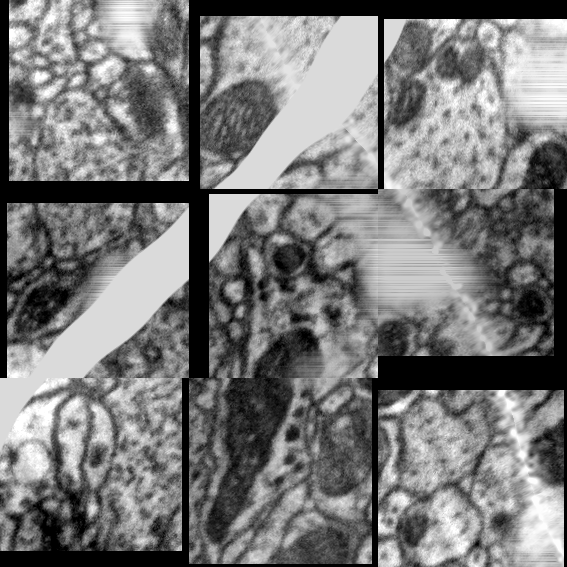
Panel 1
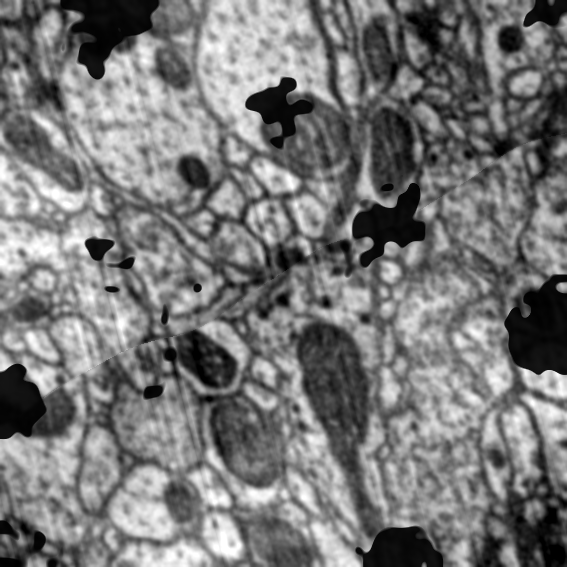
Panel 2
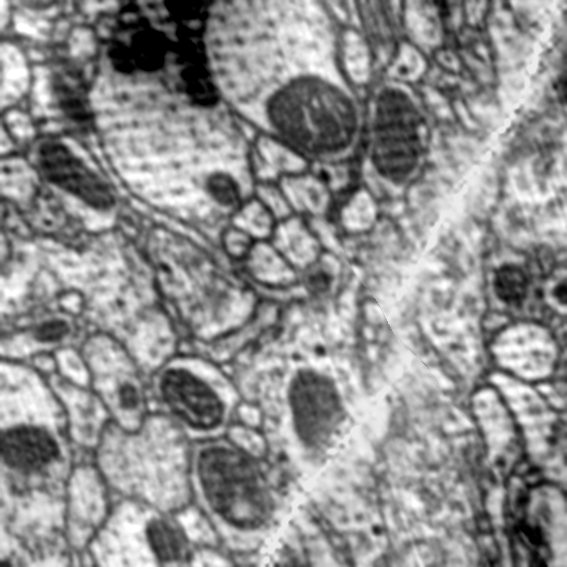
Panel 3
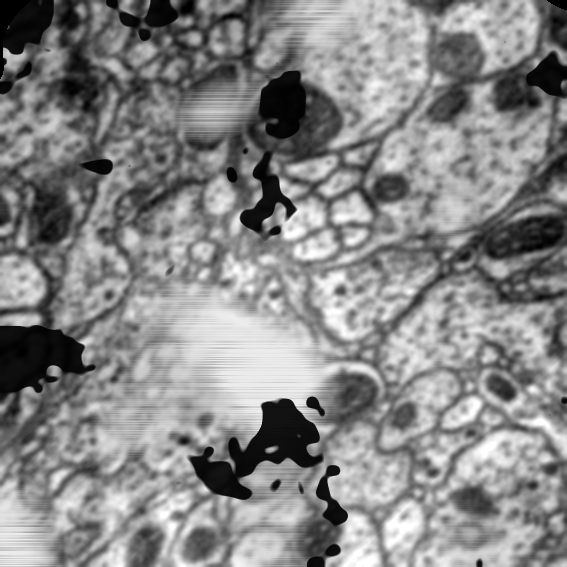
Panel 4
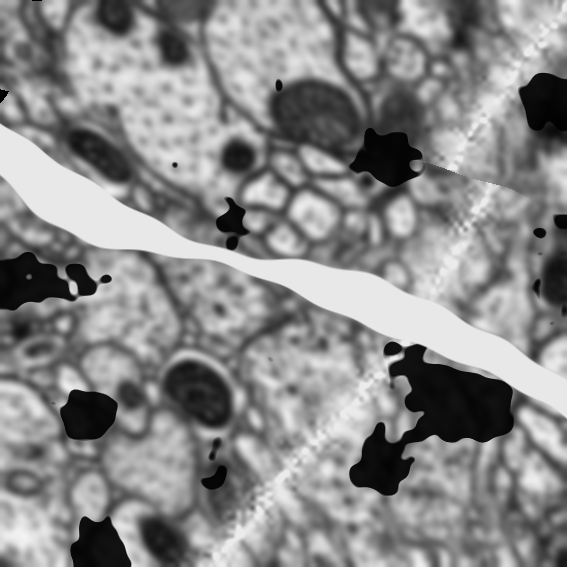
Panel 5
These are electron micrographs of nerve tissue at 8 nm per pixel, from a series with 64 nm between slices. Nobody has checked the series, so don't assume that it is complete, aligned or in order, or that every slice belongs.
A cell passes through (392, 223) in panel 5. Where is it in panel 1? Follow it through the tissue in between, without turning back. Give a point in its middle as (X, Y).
(171, 207)

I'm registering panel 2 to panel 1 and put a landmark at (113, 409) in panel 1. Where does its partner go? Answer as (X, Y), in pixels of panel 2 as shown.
(480, 411)

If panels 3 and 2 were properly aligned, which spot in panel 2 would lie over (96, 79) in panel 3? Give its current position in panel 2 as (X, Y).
(68, 60)

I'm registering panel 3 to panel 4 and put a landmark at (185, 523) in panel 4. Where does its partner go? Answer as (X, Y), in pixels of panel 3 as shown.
(303, 550)

